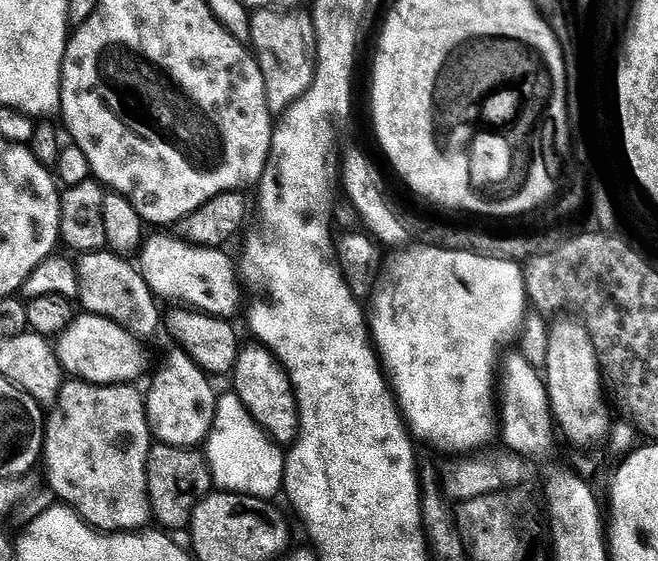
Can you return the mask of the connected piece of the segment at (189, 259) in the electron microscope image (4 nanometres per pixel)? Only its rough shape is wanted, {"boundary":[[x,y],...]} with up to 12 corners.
{"boundary":[[149,235],[138,267],[153,296],[208,316],[242,308],[237,261]]}

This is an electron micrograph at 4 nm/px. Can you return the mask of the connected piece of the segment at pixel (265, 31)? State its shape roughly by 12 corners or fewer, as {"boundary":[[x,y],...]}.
{"boundary":[[264,10],[251,47],[274,114],[308,92],[316,73],[309,15]]}

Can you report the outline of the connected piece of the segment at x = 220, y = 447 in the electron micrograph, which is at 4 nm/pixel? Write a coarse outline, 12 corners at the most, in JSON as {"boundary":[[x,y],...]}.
{"boundary":[[235,394],[206,441],[219,491],[272,498],[286,456]]}

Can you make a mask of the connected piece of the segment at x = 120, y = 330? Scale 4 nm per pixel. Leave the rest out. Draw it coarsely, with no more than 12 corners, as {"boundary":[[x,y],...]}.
{"boundary":[[80,314],[55,349],[69,377],[136,382],[141,341],[105,316]]}

